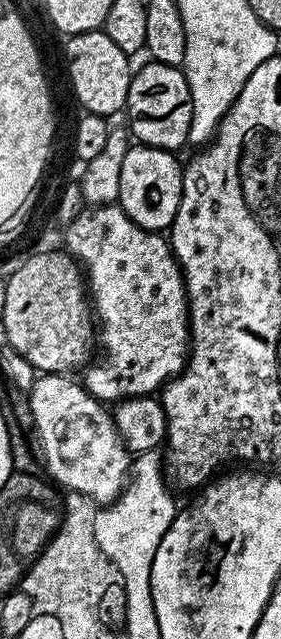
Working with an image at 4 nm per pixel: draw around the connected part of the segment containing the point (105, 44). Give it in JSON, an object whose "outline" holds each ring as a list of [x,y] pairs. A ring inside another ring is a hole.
{"outline":[[[104,31],[75,33],[65,45],[65,61],[69,64],[69,81],[73,84],[73,93],[82,105],[85,113],[97,113],[100,117],[112,118],[112,113],[125,109],[125,100],[129,90],[130,54],[119,51],[115,43]]]}

